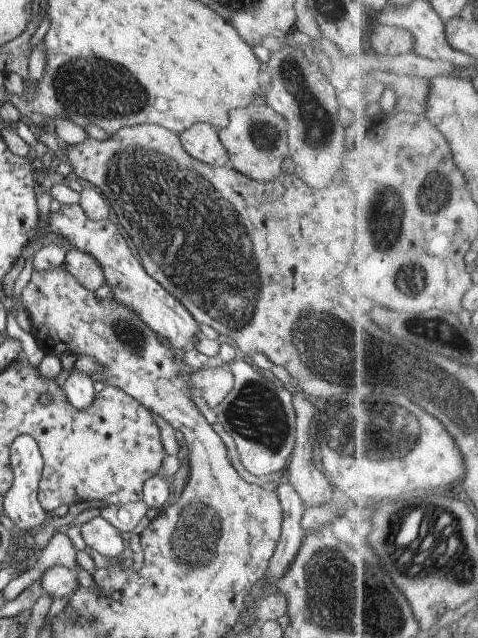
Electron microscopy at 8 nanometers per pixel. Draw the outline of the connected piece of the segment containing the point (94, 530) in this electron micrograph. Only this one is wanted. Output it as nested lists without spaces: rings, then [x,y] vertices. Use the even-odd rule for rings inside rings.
[[[99,516],[79,526],[80,536],[82,536],[86,546],[105,557],[116,558],[121,556],[126,544],[121,539],[118,529],[112,527],[108,521],[104,521]]]

